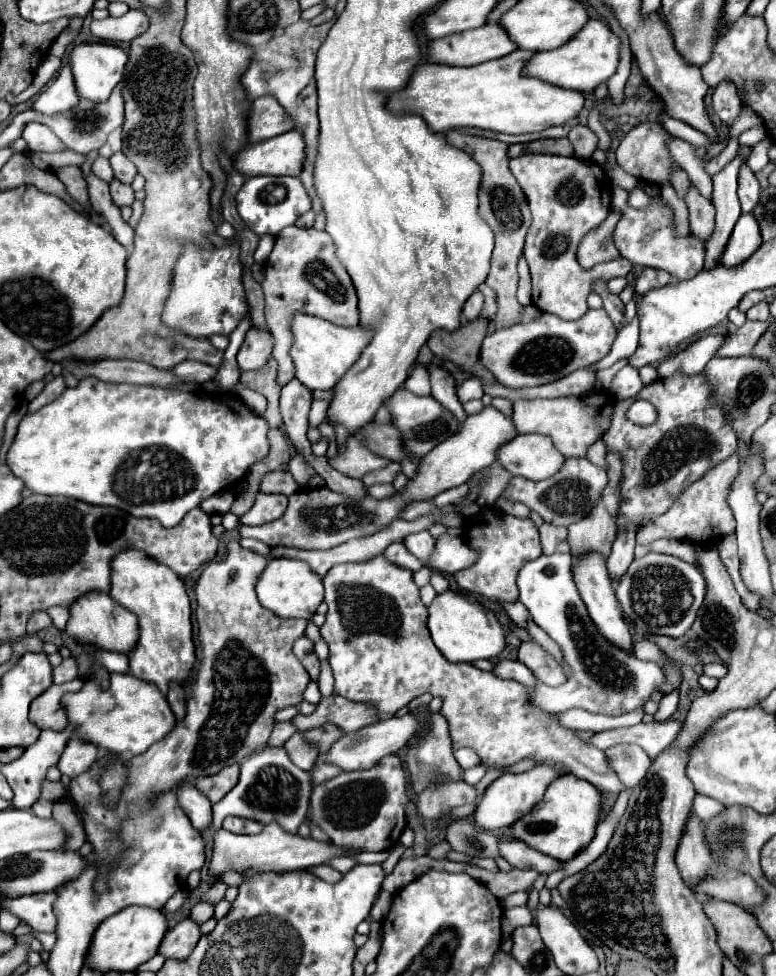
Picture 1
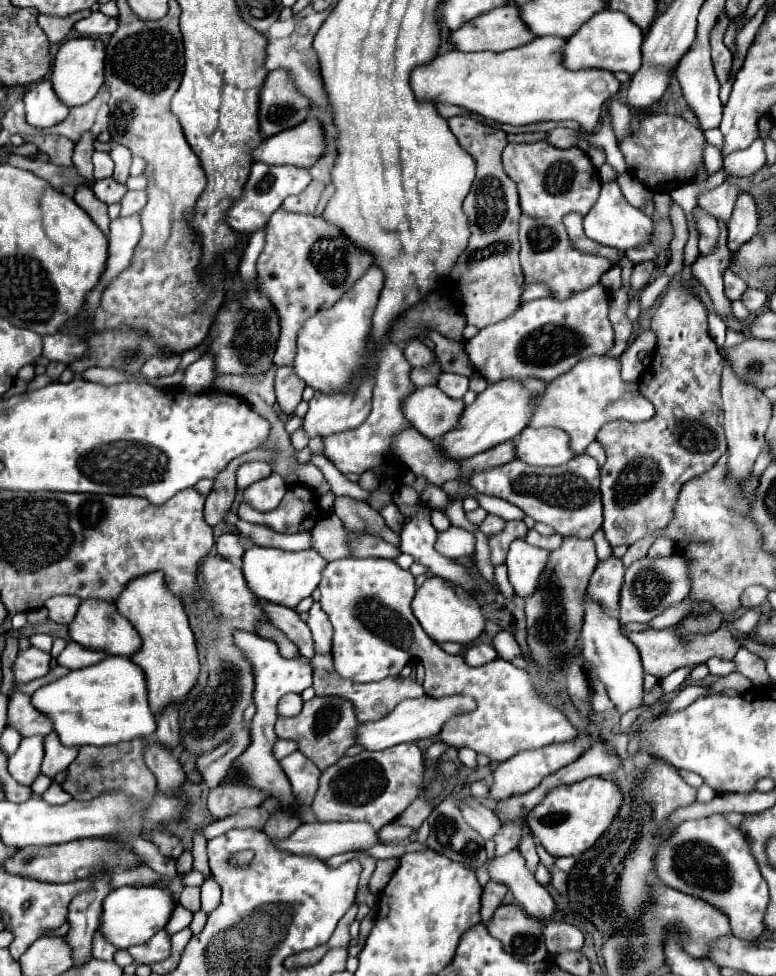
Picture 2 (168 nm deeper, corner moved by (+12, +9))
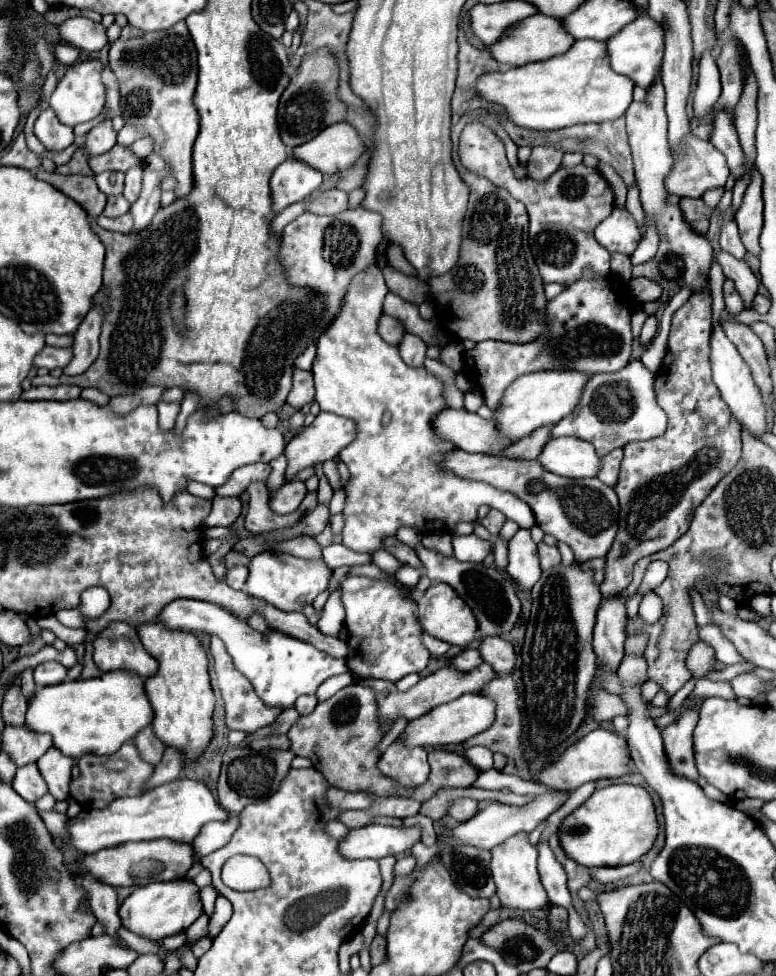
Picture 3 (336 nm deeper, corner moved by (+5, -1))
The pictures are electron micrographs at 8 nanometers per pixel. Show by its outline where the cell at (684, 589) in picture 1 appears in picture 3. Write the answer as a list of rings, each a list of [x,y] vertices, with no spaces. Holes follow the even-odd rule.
[[[654,591],[644,595],[644,599],[640,603],[640,615],[648,623],[656,623],[658,617],[662,615],[662,599]]]

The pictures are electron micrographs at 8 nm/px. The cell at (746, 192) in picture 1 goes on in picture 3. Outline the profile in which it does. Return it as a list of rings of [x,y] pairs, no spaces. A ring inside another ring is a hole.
[[[726,219],[724,225],[722,225],[722,235],[720,235],[720,247],[722,251],[730,253],[732,257],[736,259],[744,259],[746,255],[746,249],[740,241],[740,235],[738,235],[738,227],[736,227],[736,221],[734,219]]]

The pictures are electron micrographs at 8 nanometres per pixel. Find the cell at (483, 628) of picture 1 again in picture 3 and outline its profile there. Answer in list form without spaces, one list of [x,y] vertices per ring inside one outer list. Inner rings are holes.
[[[446,583],[430,585],[424,591],[424,595],[418,599],[418,621],[420,621],[422,629],[426,633],[430,633],[432,637],[446,641],[450,645],[460,645],[460,647],[470,645],[474,641],[474,635],[478,629],[478,623],[470,611],[470,607],[466,607],[466,603],[458,597],[458,593]]]

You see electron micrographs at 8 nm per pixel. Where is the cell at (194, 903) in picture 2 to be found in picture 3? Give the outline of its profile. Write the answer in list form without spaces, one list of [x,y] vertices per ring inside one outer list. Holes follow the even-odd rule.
[[[204,913],[200,919],[196,919],[188,929],[186,929],[186,939],[188,941],[194,941],[194,939],[200,939],[200,937],[206,937],[208,933],[208,915]]]

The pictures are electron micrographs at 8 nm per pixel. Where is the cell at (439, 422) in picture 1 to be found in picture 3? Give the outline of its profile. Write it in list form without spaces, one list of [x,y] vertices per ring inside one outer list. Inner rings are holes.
[[[446,409],[436,417],[434,427],[438,435],[468,453],[502,455],[504,449],[512,445],[512,441],[500,433],[494,421],[486,421],[468,411]]]

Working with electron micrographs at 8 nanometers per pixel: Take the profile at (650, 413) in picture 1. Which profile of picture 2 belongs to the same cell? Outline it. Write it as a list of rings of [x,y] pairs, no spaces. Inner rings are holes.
[[[587,357],[579,361],[571,371],[557,377],[547,389],[533,397],[531,427],[557,427],[569,435],[569,447],[573,453],[585,453],[587,445],[595,441],[601,425],[613,419],[627,419],[631,423],[647,421],[655,415],[655,407],[637,393],[637,383],[625,383],[619,375],[619,361],[611,357]]]

